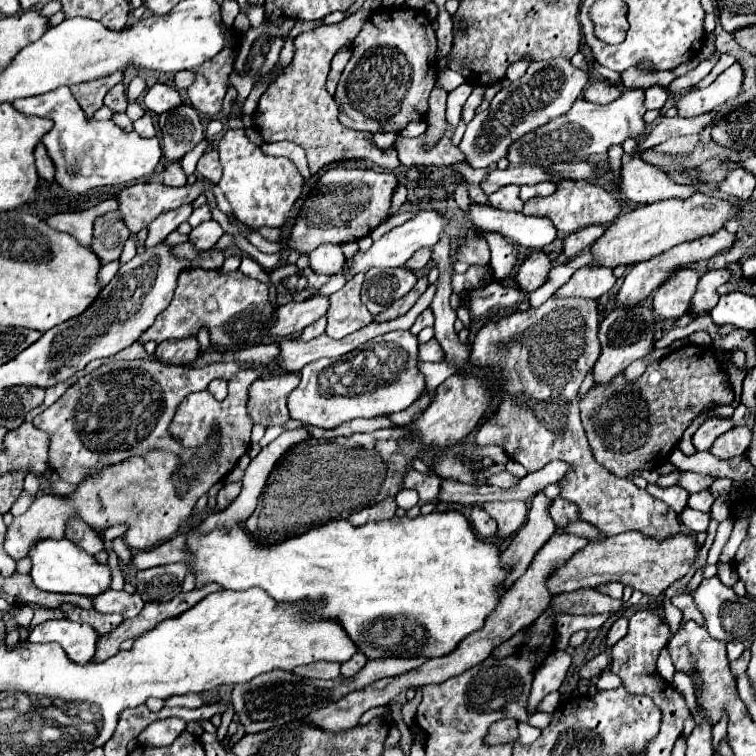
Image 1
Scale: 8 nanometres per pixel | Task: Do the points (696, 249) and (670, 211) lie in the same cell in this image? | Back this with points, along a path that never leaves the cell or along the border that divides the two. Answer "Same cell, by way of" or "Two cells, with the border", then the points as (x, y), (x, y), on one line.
Two cells, with the border (628, 268), (639, 262), (659, 256), (659, 254), (666, 252), (669, 248), (673, 248), (673, 246), (677, 246), (677, 244), (696, 240), (725, 228)

